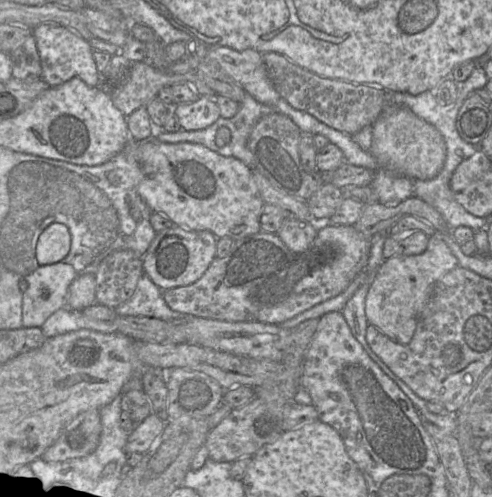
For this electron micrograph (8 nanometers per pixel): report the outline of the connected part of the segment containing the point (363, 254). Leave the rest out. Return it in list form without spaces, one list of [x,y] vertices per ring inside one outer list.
[[[328,224],[303,252],[293,252],[277,233],[259,231],[234,240],[228,255],[215,258],[204,274],[194,283],[164,291],[167,305],[174,311],[223,321],[257,321],[281,324],[311,307],[341,294],[366,268],[374,236],[366,236],[354,225]]]

